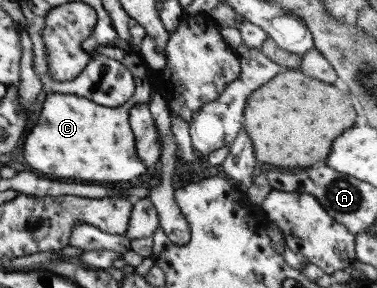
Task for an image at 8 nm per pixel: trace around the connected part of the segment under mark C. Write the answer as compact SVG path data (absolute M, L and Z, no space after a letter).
M96 46L94 53L108 56L128 68L133 76L134 90L124 104L116 108L94 104L82 96L68 93L47 94L34 124L26 130L21 156L33 171L74 178L82 182L124 182L141 177L146 168L135 156L135 142L128 125L128 111L134 103L146 103L152 95L148 81L150 68L140 54L133 49L123 50L116 46Z

